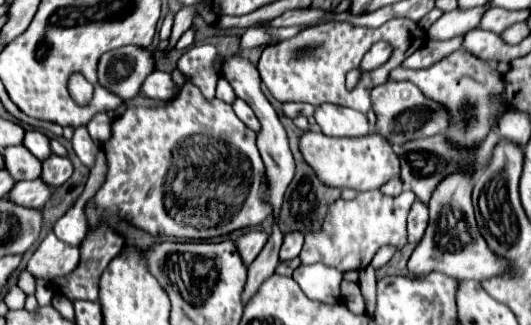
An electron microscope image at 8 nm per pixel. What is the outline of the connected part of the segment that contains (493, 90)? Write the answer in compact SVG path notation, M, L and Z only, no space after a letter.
M456 50L448 58L436 62L426 70L396 68L392 70L392 80L410 80L428 98L442 102L450 110L450 126L446 134L454 142L464 142L464 146L468 146L468 142L480 142L480 138L488 134L488 118L492 118L492 110L486 100L490 96L496 98L496 94L500 92L500 72L474 58L466 50Z

